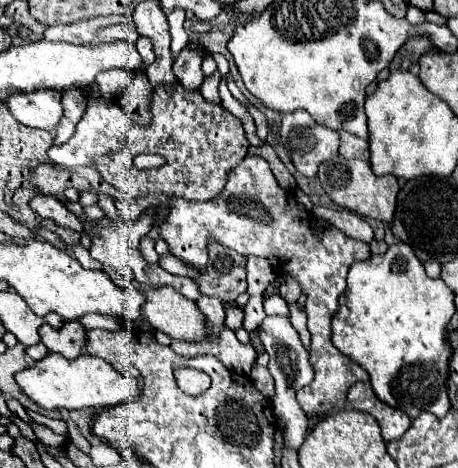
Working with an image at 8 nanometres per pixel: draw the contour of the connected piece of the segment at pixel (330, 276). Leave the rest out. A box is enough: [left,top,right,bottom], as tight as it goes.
[159,155,371,419]

